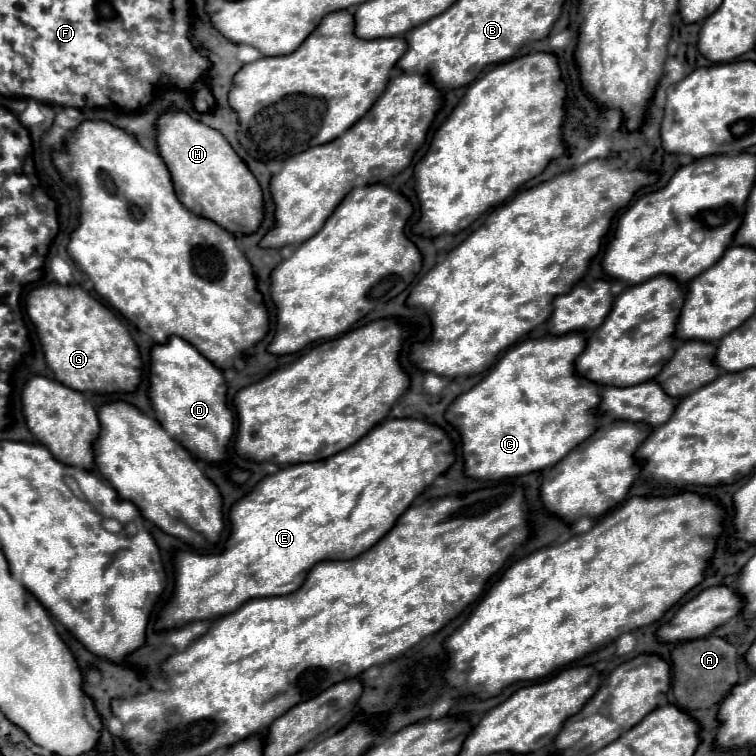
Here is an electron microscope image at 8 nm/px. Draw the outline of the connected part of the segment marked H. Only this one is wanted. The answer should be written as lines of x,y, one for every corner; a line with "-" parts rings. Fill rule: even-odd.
181,111
165,113
159,117
157,145
159,155
171,173
179,201
191,213
215,221
229,233
257,233
265,217
261,185
219,131
191,119

